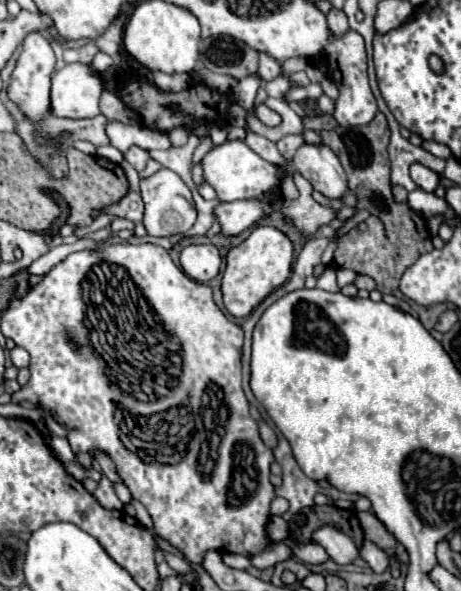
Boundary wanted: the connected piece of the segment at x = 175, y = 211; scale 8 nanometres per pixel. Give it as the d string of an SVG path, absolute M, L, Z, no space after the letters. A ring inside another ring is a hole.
M159 169L151 177L141 179L139 193L141 193L141 199L145 203L143 225L147 229L147 235L169 237L169 235L177 235L177 233L187 233L193 227L195 217L197 217L193 195L191 195L189 187L183 183L183 179L179 179L179 175L175 175L173 171ZM163 213L165 213L165 223L163 223Z

